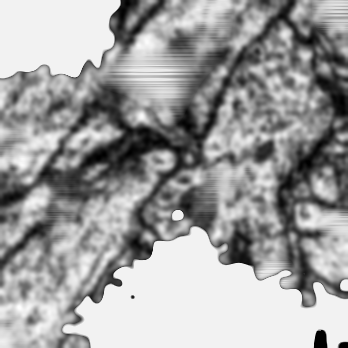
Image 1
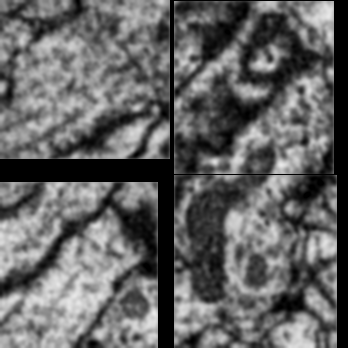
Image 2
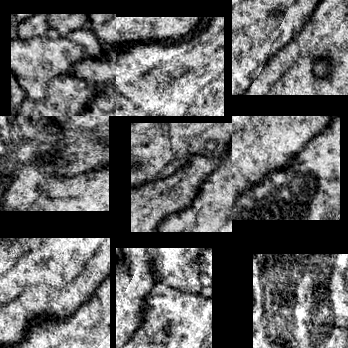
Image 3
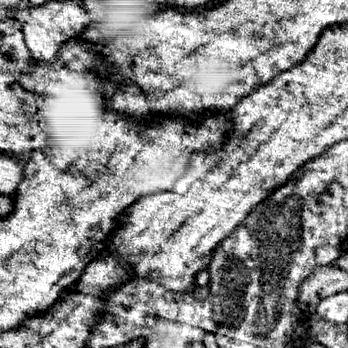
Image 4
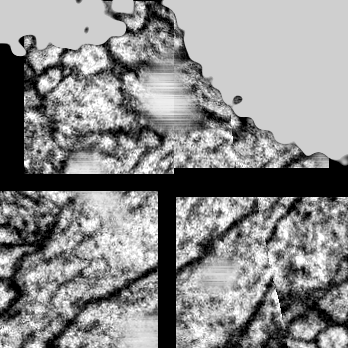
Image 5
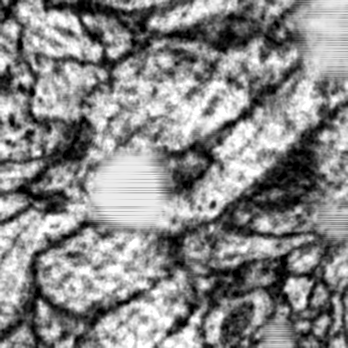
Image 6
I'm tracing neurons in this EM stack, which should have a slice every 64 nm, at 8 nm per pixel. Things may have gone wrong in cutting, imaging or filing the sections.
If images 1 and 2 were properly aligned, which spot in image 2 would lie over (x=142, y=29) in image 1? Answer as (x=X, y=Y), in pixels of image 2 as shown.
(x=163, y=16)

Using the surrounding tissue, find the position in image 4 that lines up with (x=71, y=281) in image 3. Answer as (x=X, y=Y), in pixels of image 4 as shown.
(x=66, y=256)

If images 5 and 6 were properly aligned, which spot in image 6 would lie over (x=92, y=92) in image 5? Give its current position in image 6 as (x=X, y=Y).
(x=47, y=15)

